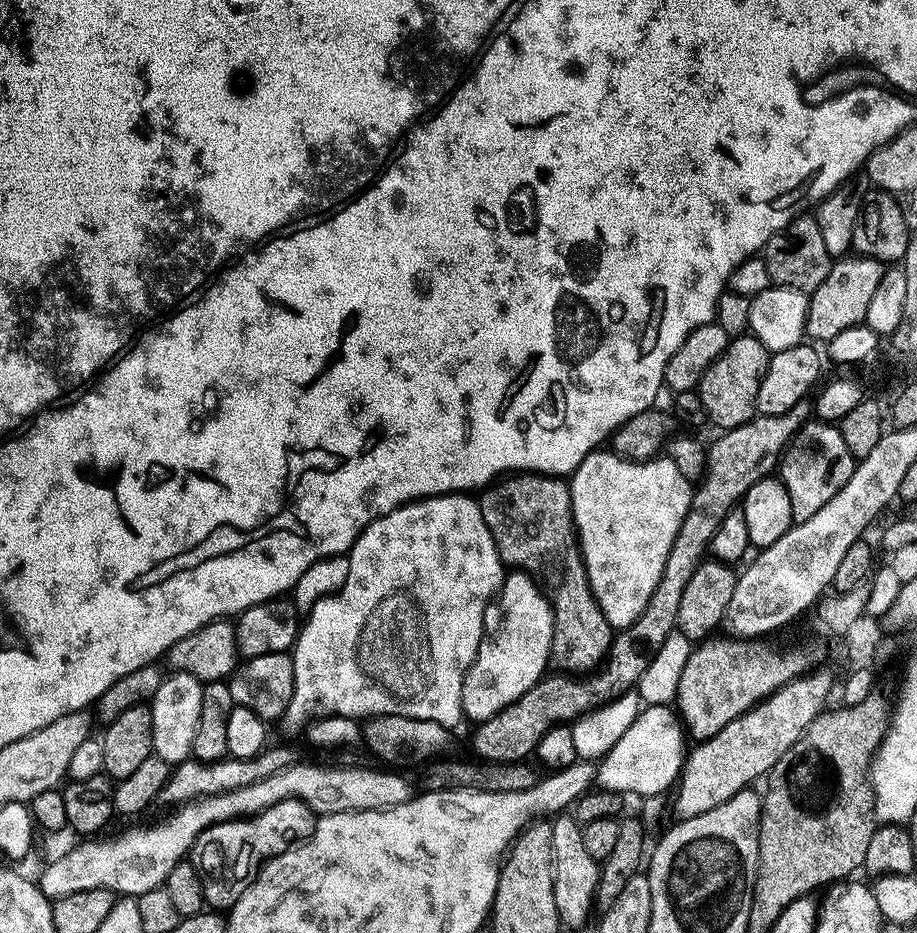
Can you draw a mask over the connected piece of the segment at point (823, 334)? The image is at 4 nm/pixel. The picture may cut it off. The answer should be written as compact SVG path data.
M852 254L847 258L837 259L830 270L830 278L826 278L826 282L822 282L822 286L818 286L818 290L811 293L808 306L807 335L813 341L827 342L838 338L838 334L843 334L846 330L861 327L865 323L873 297L880 295L885 287L883 286L884 272L886 272L886 265L881 260L875 260L874 258Z

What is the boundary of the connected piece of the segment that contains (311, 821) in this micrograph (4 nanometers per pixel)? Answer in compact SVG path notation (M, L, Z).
M291 800L257 816L216 824L201 834L192 847L190 863L201 878L207 907L221 914L231 913L232 907L250 886L254 886L260 872L271 860L314 838L318 823L318 812L314 809L312 804Z

